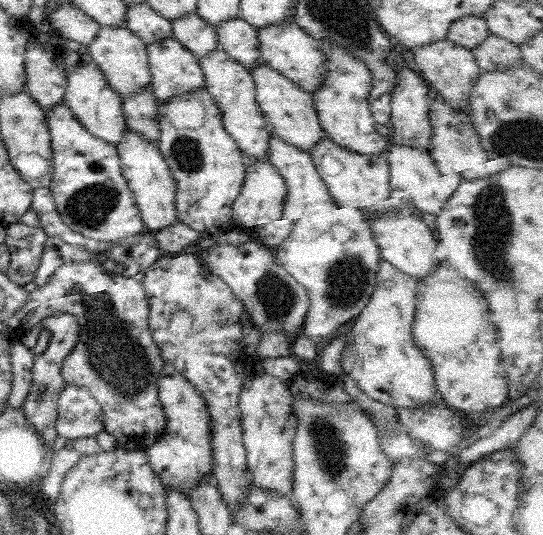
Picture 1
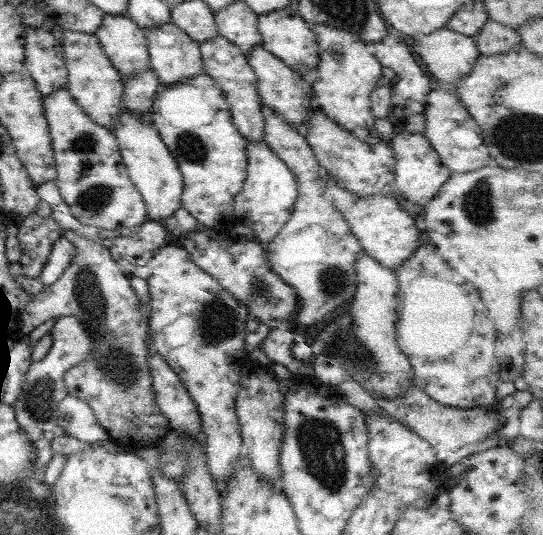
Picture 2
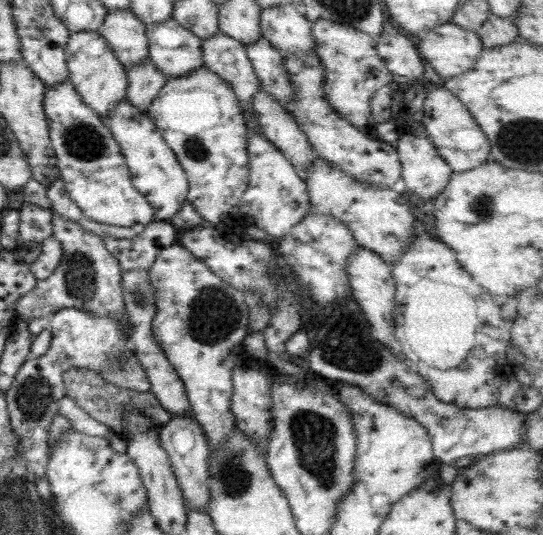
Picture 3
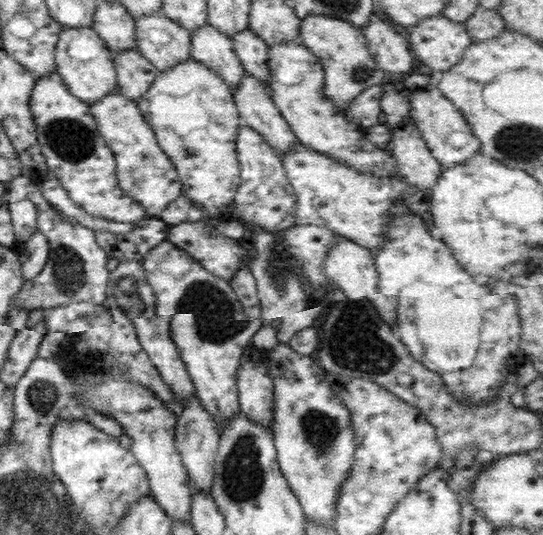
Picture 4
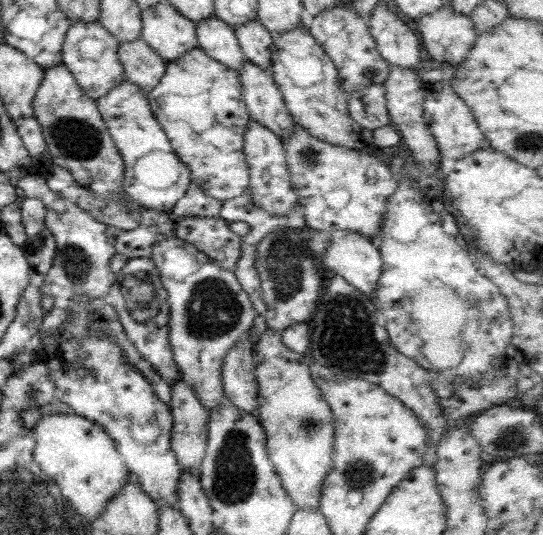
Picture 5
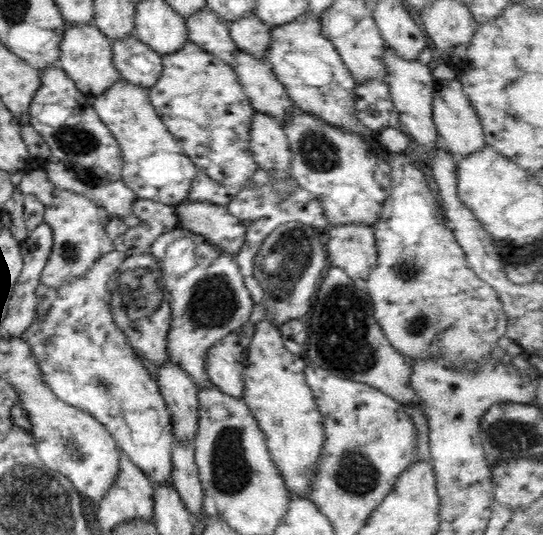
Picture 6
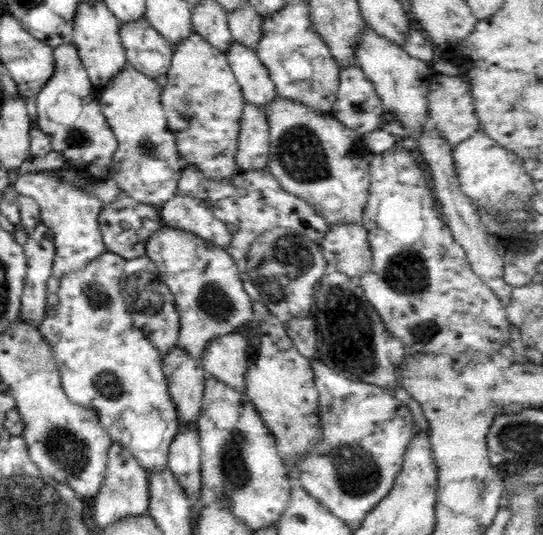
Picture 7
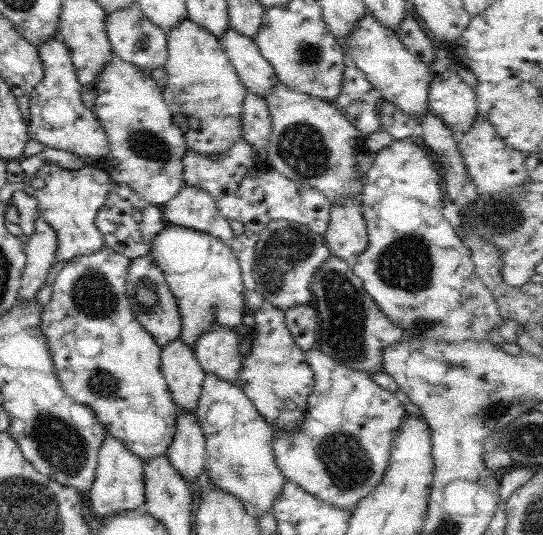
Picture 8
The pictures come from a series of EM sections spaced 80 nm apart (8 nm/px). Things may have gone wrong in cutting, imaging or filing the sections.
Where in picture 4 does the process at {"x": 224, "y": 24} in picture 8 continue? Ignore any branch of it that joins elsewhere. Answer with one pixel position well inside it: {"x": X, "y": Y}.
{"x": 207, "y": 45}

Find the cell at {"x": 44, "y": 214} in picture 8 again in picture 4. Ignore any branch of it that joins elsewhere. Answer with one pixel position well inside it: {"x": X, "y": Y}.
{"x": 75, "y": 271}

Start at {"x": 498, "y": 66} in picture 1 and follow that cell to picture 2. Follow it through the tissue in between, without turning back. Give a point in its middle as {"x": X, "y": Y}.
{"x": 494, "y": 39}

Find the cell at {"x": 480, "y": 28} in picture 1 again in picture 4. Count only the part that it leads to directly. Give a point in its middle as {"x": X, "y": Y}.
{"x": 463, "y": 1}

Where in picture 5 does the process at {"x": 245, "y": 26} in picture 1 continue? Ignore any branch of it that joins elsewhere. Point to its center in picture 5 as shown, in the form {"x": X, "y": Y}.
{"x": 235, "y": 0}

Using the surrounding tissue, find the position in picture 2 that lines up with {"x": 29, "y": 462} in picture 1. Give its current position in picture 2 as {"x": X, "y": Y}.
{"x": 26, "y": 468}

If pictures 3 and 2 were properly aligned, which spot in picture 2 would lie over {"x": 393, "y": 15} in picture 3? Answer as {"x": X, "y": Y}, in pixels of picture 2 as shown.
{"x": 388, "y": 12}

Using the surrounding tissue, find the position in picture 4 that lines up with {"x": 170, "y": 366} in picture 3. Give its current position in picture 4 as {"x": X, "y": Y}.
{"x": 179, "y": 366}

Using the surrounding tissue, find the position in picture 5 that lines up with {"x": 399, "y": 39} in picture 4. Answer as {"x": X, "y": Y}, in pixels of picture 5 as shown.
{"x": 408, "y": 39}

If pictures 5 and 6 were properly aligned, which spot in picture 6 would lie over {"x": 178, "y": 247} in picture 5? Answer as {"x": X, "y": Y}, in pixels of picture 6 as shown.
{"x": 182, "y": 243}

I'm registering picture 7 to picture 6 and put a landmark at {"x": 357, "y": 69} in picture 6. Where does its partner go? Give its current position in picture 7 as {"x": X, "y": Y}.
{"x": 341, "y": 65}

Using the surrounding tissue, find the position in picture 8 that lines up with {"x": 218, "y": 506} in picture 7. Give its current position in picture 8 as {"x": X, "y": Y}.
{"x": 220, "y": 509}

